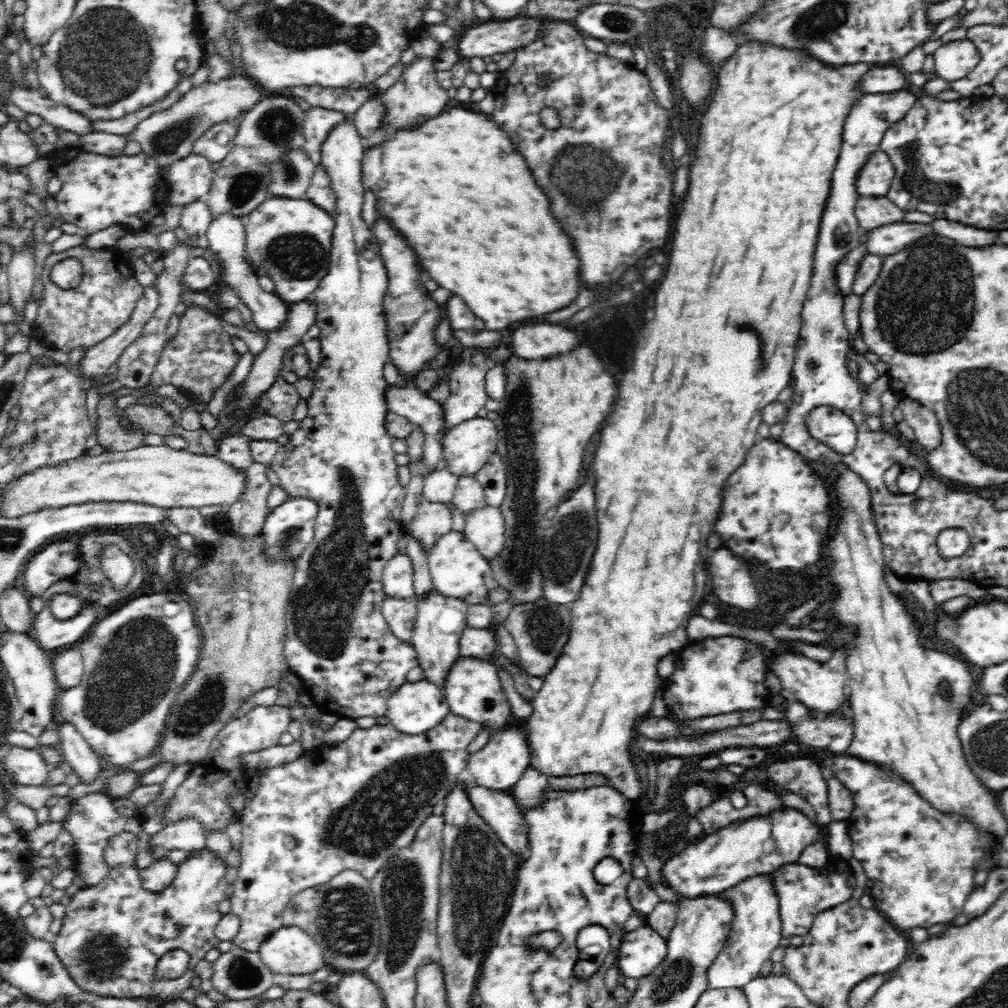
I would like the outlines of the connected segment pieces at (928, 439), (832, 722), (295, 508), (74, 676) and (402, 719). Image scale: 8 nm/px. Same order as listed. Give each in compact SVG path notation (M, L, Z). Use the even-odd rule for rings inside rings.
M908 397L900 398L898 405L903 412L903 420L914 429L918 444L927 451L934 450L940 441L938 420L934 412L930 412L923 404Z
M793 699L778 709L786 713L790 742L804 742L808 746L844 752L854 738L852 716L832 716L827 721L815 721L810 709Z
M291 496L285 502L272 509L266 517L263 529L261 530L265 535L265 544L268 544L270 548L270 558L290 561L300 557L314 535L318 511L317 501L312 500L308 496Z
M66 650L52 660L52 668L55 672L57 687L60 690L67 690L77 686L82 680L85 664L81 652Z
M432 680L404 683L390 696L385 714L400 732L426 732L450 713L443 688Z

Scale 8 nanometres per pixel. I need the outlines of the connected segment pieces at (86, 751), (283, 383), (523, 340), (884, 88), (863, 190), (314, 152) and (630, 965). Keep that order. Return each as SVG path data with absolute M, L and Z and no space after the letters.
M67 720L51 727L58 733L63 760L73 768L80 781L93 782L102 771L102 764L80 731Z
M280 376L264 394L260 399L258 412L269 412L284 422L294 418L294 408L301 398L294 384Z
M532 324L532 326L520 326L516 328L516 332L511 332L512 349L516 352L516 356L524 360L548 360L548 358L556 358L558 354L566 354L566 352L574 352L578 342L580 346L583 343L578 340L578 336L572 331L568 332L562 326L554 326L554 324Z
M894 66L888 68L873 68L863 74L860 80L860 94L888 94L903 90L906 86L906 74Z
M881 148L873 152L857 178L857 191L862 197L887 196L897 172L890 157Z
M314 107L305 114L306 118L301 121L301 130L306 139L304 151L310 159L318 163L321 162L322 148L330 132L334 132L336 126L346 124L352 116L336 110Z
M649 926L625 933L616 967L622 978L644 978L666 958L667 942Z

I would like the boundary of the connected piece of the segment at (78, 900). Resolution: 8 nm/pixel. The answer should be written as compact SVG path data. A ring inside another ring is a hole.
M122 832L108 840L104 850L104 860L110 874L93 887L85 887L71 896L62 919L61 931L56 935L53 947L65 964L72 980L83 990L98 996L119 999L160 999L175 1001L178 994L191 986L194 973L190 972L198 960L204 958L212 948L217 948L219 940L214 935L214 926L222 918L219 904L226 896L226 868L228 864L220 860L213 849L208 847L190 850L190 857L177 865L172 882L161 891L150 892L142 889L140 869L134 865L138 852L138 840L132 832ZM180 949L190 955L188 968L178 977L158 977L156 970L165 952Z

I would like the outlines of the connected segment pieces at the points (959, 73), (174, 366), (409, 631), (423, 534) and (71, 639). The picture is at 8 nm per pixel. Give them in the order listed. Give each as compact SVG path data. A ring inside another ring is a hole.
M966 38L944 43L933 55L934 72L948 84L968 77L980 60L978 49Z
M190 305L179 318L179 326L173 337L164 344L161 361L155 365L151 384L156 388L172 384L186 390L192 399L201 398L205 403L214 396L232 373L241 355L232 345L233 337L224 331L217 316L203 307Z
M385 596L382 613L388 622L392 633L400 640L410 641L413 636L415 605L413 599L400 599Z
M422 499L407 529L426 549L430 550L432 544L438 540L438 536L450 532L452 511L450 503L428 502L428 500Z
M61 580L50 585L40 597L43 601L41 612L35 615L31 629L32 638L42 648L54 650L62 646L70 646L86 636L90 626L98 620L98 610L91 604L85 603L79 612L69 620L59 620L53 616L50 604L54 596L68 594L78 596L77 589L72 581Z

